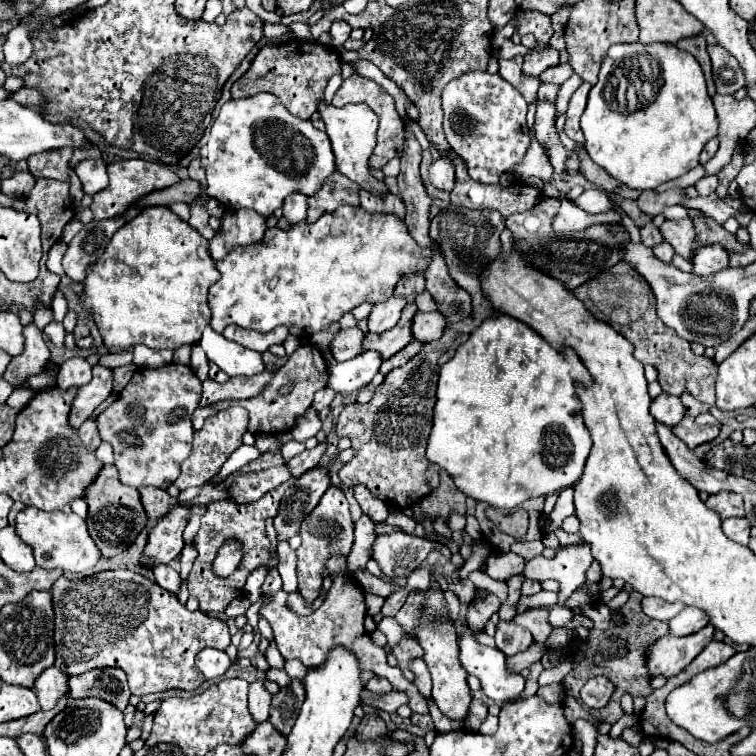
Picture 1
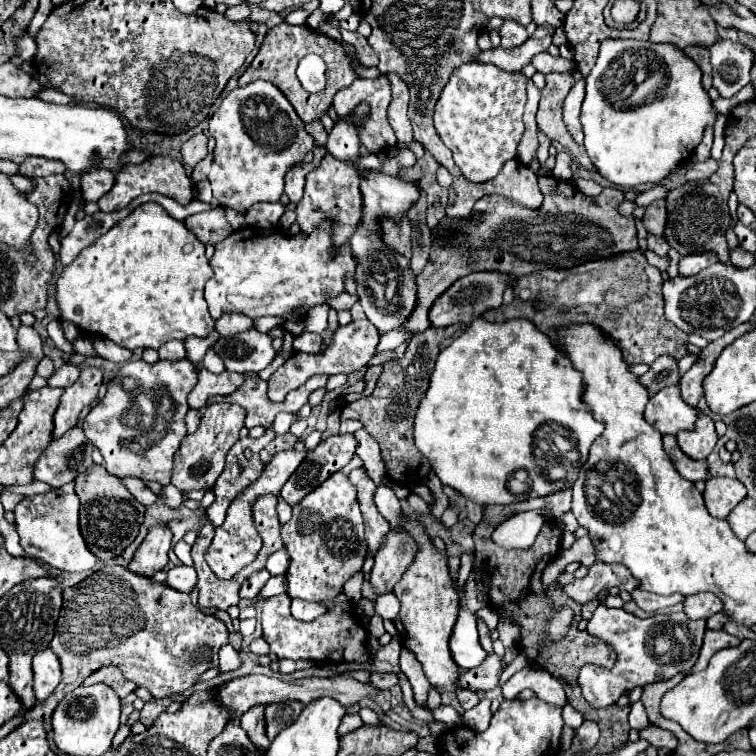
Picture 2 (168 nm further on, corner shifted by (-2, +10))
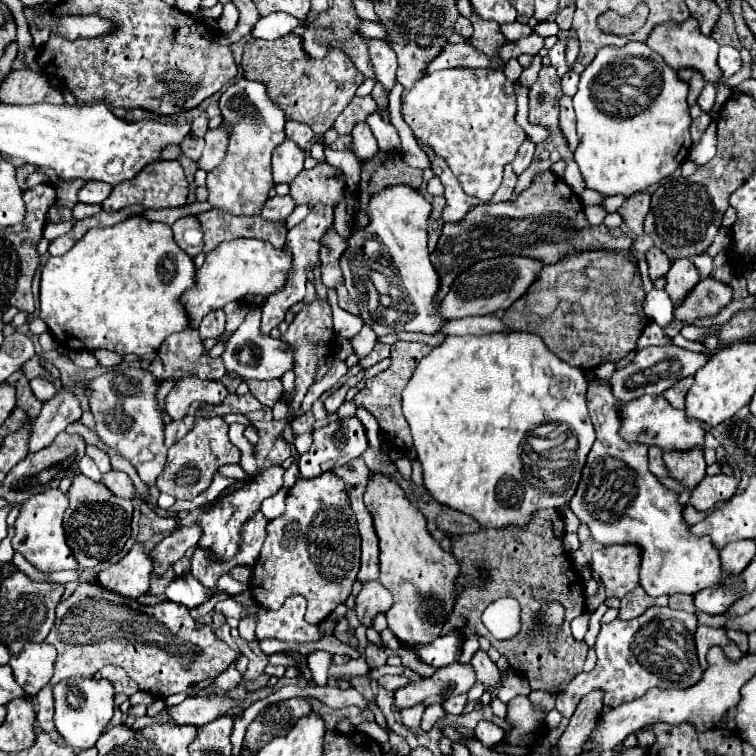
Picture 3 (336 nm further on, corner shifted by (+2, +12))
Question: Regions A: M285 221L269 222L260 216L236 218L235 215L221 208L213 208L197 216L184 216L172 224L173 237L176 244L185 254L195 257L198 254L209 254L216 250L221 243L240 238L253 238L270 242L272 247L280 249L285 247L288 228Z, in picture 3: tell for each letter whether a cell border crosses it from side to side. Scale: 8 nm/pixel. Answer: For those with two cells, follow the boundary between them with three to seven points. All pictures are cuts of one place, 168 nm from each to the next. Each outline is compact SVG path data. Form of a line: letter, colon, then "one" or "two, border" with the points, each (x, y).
A: two, border (196, 216), (203, 233), (203, 252)

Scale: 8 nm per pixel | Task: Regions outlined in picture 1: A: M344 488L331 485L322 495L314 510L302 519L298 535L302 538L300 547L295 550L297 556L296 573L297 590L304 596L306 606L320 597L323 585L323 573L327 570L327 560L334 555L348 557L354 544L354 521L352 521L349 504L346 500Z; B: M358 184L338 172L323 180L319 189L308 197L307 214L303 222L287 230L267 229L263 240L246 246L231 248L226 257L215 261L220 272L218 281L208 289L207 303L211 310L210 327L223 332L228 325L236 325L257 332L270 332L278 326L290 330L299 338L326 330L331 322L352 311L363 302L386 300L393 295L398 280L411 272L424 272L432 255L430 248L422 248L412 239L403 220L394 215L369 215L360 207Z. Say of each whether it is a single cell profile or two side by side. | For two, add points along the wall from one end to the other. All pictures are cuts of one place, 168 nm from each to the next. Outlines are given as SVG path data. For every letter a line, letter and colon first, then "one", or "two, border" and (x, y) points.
A: one
B: two, border (358, 208), (338, 206), (332, 211), (326, 212), (312, 223), (302, 222)

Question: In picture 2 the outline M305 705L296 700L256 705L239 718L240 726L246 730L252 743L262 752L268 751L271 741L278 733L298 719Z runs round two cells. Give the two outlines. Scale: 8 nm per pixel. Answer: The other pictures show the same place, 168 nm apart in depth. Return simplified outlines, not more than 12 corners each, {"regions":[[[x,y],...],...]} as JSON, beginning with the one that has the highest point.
{"regions":[[[296,700],[265,705],[265,733],[278,733],[298,719]],[[265,705],[239,718],[252,743],[262,752],[271,744],[265,733]]]}

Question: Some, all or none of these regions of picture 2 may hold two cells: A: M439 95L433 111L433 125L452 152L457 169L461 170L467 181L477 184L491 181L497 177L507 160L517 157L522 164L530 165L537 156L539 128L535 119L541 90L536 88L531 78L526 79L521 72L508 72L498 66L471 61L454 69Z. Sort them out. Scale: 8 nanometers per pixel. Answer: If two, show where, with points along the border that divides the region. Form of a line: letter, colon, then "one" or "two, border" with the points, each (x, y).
A: two, border (527, 79), (526, 100), (522, 112), (524, 130), (516, 148), (517, 156)

